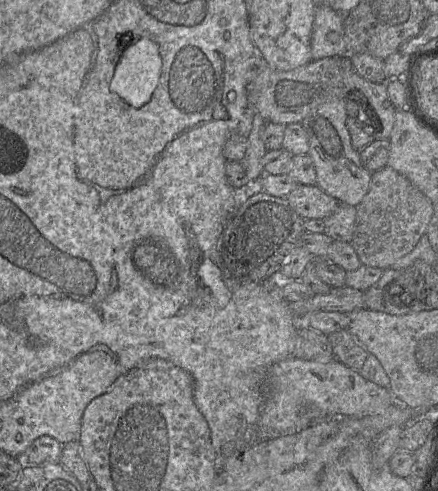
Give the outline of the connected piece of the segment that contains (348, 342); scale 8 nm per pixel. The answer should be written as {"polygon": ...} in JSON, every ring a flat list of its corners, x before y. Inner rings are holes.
{"polygon":[[348,329,327,335,334,358,346,366,360,371,368,356,366,349,354,338]]}

